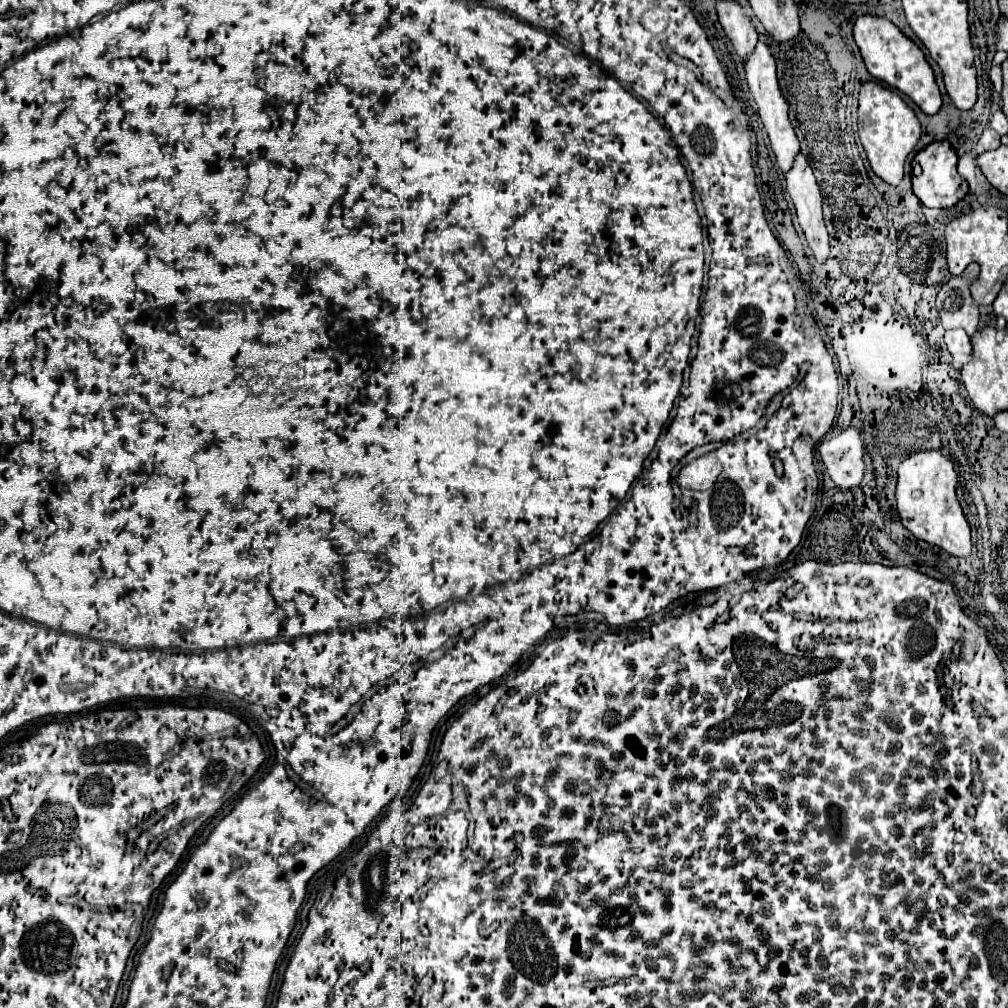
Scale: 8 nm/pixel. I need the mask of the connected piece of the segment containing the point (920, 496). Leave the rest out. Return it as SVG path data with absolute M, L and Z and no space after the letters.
M936 450L918 452L908 456L898 468L896 500L902 524L918 540L934 544L952 556L966 558L970 554L972 540L970 540L968 520L956 498L956 486L958 486L958 474L954 470L954 464L946 456L942 456Z

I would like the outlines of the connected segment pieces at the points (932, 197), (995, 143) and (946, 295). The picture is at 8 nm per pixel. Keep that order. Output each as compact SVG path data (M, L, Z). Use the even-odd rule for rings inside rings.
M932 142L924 146L916 154L916 164L922 168L920 176L912 176L912 190L920 198L920 202L928 208L950 208L958 200L962 200L968 194L968 182L958 174L956 170L956 150L950 146L950 142Z
M986 128L980 136L980 144L982 144L984 150L994 150L994 148L1000 146L1000 136L992 128Z
M970 264L966 268L966 274L962 278L950 278L942 290L938 292L936 306L940 312L940 320L944 328L964 328L968 336L972 336L978 330L978 306L970 298L970 282L974 282L974 276L978 276L978 266Z

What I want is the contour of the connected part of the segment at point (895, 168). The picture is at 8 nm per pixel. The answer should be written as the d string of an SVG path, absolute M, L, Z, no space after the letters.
M870 80L862 84L858 96L858 124L860 124L860 142L866 150L872 172L890 186L898 186L904 176L906 156L920 140L920 122L914 110L890 88L884 88L880 82Z

